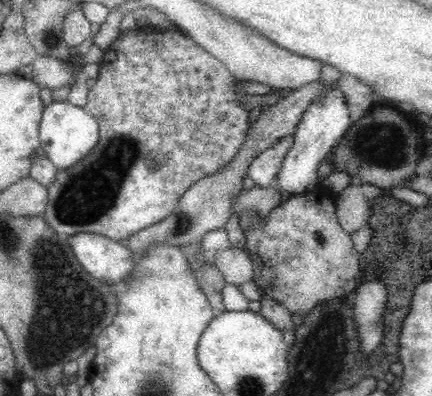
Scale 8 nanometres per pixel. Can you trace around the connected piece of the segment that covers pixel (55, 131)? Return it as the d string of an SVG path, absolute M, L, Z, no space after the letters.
M53 102L43 110L39 126L39 148L46 152L48 160L52 161L57 169L76 164L93 148L98 136L98 121L85 108L73 106L68 102Z

